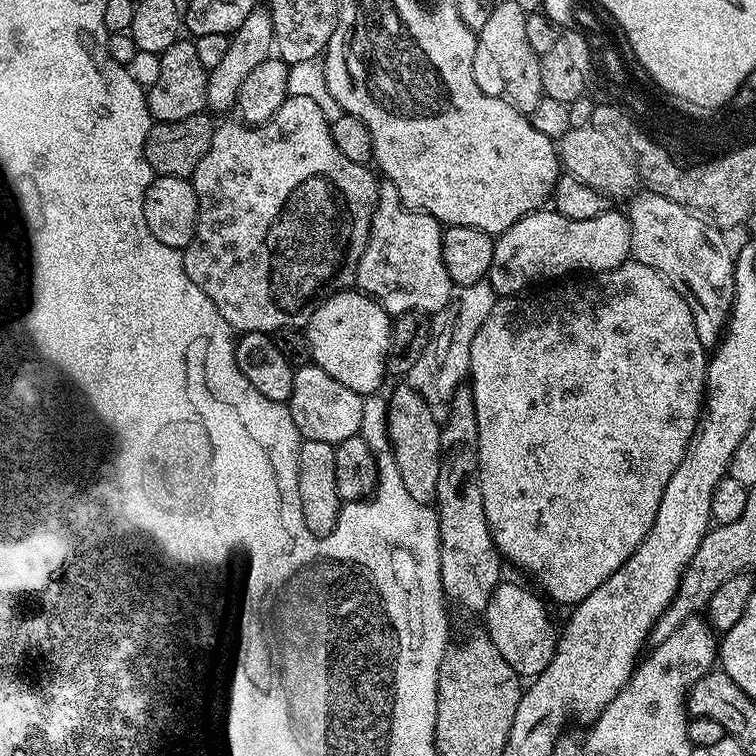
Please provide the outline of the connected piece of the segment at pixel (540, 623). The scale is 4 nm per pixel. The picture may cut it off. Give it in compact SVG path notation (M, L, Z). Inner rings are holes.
M502 582L494 590L488 603L488 609L483 612L482 620L486 627L486 635L498 646L498 654L510 662L510 666L522 678L535 678L540 675L556 653L558 628L552 625L548 617L548 608L528 588L520 584Z

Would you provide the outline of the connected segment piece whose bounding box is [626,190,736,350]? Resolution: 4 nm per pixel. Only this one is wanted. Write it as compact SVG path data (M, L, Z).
M641 191L635 198L629 199L627 204L626 215L632 227L631 259L642 262L642 266L650 266L650 270L657 272L668 285L678 290L678 294L682 294L694 315L699 342L705 350L715 349L726 330L733 306L733 294L736 293L735 255L723 236L725 233L699 213L692 212L678 202L670 202L670 198L662 198L662 194L657 192Z

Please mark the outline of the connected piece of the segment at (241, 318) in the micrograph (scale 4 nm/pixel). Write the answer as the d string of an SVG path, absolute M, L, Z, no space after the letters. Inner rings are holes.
M288 95L286 102L278 106L274 118L270 118L266 123L255 126L243 122L235 123L222 126L220 124L215 129L210 148L190 177L194 194L197 195L197 226L193 240L182 252L186 274L190 274L193 282L214 302L222 318L226 318L228 325L237 333L274 334L280 328L300 328L307 325L314 310L318 310L321 300L330 298L336 292L351 289L355 285L358 262L368 245L372 219L380 197L378 176L369 165L350 162L350 158L346 158L338 151L338 146L334 146L331 123L323 116L322 107L311 98Z

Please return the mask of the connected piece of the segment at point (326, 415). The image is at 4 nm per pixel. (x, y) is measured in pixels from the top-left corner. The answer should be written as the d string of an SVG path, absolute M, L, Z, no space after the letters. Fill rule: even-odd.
M317 364L299 365L293 376L293 394L287 401L288 415L294 418L294 426L298 426L304 440L337 445L346 442L346 438L360 435L365 397L350 390L350 386L342 386L338 378L330 378Z

